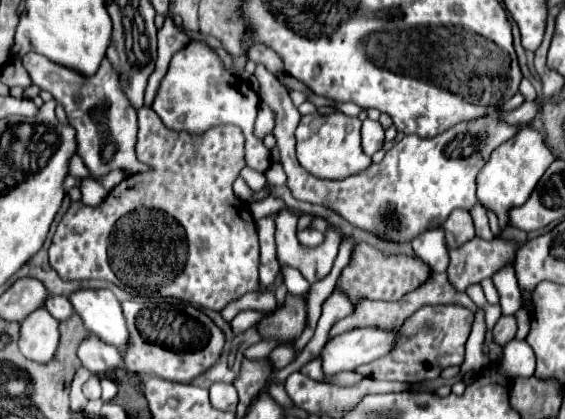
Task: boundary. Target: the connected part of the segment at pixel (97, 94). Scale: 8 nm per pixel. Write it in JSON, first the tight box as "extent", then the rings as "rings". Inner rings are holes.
{"extent":[22,53,148,179],"rings":[[[26,53],[22,57],[22,63],[30,73],[32,83],[44,91],[50,91],[54,99],[66,109],[68,121],[76,129],[76,143],[78,143],[76,153],[82,157],[84,165],[88,167],[94,179],[108,175],[112,169],[128,169],[132,173],[148,169],[148,165],[140,163],[134,155],[134,143],[138,131],[136,109],[128,105],[128,99],[120,93],[118,75],[112,71],[106,59],[102,61],[94,77],[82,77],[76,71],[56,65],[38,53]]]}

